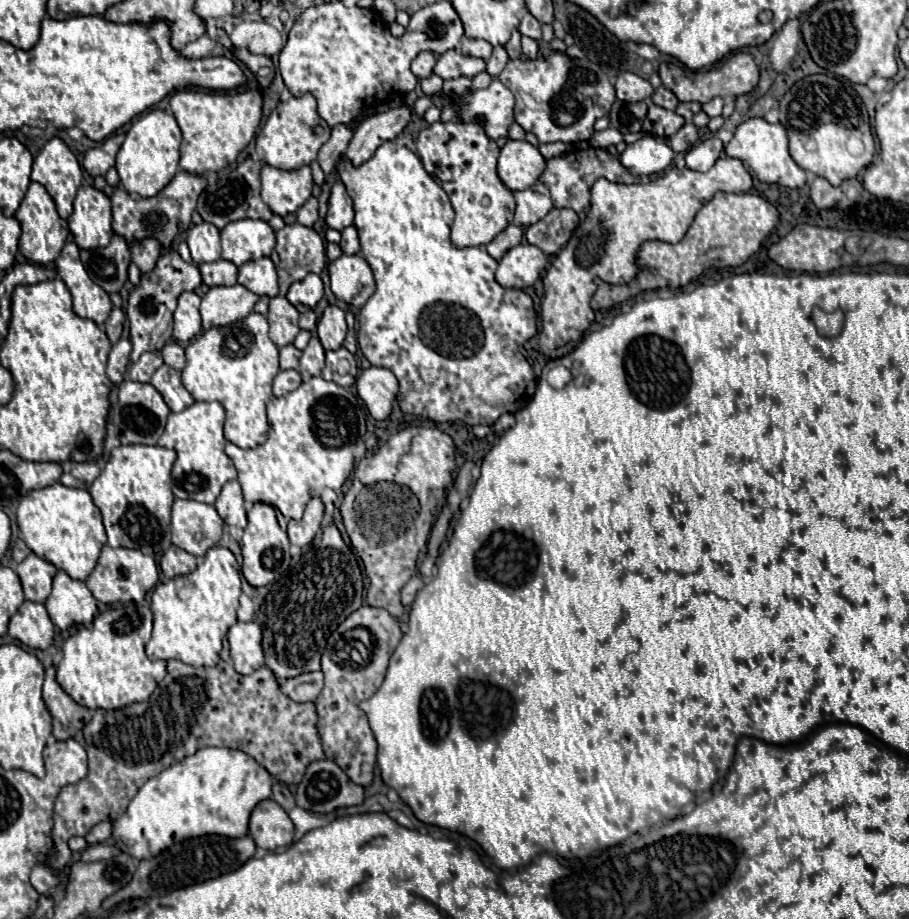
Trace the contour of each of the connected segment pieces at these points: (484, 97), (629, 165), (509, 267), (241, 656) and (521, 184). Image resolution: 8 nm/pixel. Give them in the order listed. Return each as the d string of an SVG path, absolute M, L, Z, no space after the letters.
M492 78L490 86L484 90L466 92L462 96L462 104L464 108L458 118L462 122L472 122L476 116L484 116L484 128L492 140L506 136L510 124L514 122L514 96L508 88L504 88L504 84L500 84L498 78Z
M644 136L644 138L636 140L634 144L628 144L628 148L618 154L618 158L620 158L620 164L630 174L650 176L650 174L658 174L666 166L670 166L674 152L666 142Z
M522 242L516 248L508 250L504 258L498 262L496 280L504 288L522 290L534 286L544 266L546 266L546 256L540 252L540 248Z
M236 622L228 630L228 642L236 672L252 674L260 664L264 664L262 628L258 622Z
M508 140L498 156L498 176L506 188L526 190L544 172L546 160L530 142Z

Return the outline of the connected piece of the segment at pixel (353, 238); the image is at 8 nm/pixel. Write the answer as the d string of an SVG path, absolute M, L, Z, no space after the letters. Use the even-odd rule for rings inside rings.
M348 226L342 230L342 240L340 248L344 254L358 254L360 252L360 242L358 242L358 232L354 226Z

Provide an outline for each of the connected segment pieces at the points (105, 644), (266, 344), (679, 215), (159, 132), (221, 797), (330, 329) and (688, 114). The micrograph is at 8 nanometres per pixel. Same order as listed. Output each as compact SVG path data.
M116 606L100 612L90 628L80 628L62 646L62 660L56 666L56 682L62 690L86 708L116 710L144 702L156 684L166 676L166 662L150 662L144 646L152 632L152 612L146 606Z
M252 312L248 318L238 320L230 326L204 330L198 338L194 338L186 348L186 366L182 370L182 384L190 392L190 396L198 402L216 400L226 410L226 426L224 438L240 448L254 448L266 442L268 422L266 422L266 404L272 400L272 380L278 374L278 348L268 338L268 320L262 314Z
M726 156L718 158L708 172L672 168L648 184L618 184L604 178L596 180L590 190L592 206L586 220L572 232L566 248L560 250L542 279L540 352L546 358L556 360L580 344L584 332L594 322L590 298L598 288L596 282L628 284L636 278L638 266L634 260L642 242L662 240L676 244L684 238L696 212L710 202L716 192L748 192L750 188L752 176L744 162Z
M150 110L134 120L132 128L126 132L126 140L116 154L116 172L120 184L128 194L138 194L142 198L156 196L176 174L180 160L180 128L172 114L164 110Z
M202 748L194 756L184 758L182 762L172 764L158 776L150 778L130 802L126 814L114 822L112 838L116 846L130 854L134 860L152 860L162 850L170 848L176 842L198 838L206 834L242 838L248 834L248 820L254 806L272 796L272 776L264 766L260 766L252 756L230 750L230 748Z
M328 306L318 320L318 338L324 350L336 350L346 338L346 320L338 306Z
M682 102L682 104L676 108L676 112L678 112L686 122L690 122L692 116L698 114L700 110L702 110L702 106L700 106L698 102Z

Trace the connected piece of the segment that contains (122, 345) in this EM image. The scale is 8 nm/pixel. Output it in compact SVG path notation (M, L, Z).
M120 338L112 350L110 350L110 356L108 356L108 378L114 382L114 384L120 384L124 380L124 374L126 374L126 368L128 368L128 362L130 362L130 352L132 352L132 344L128 338Z

